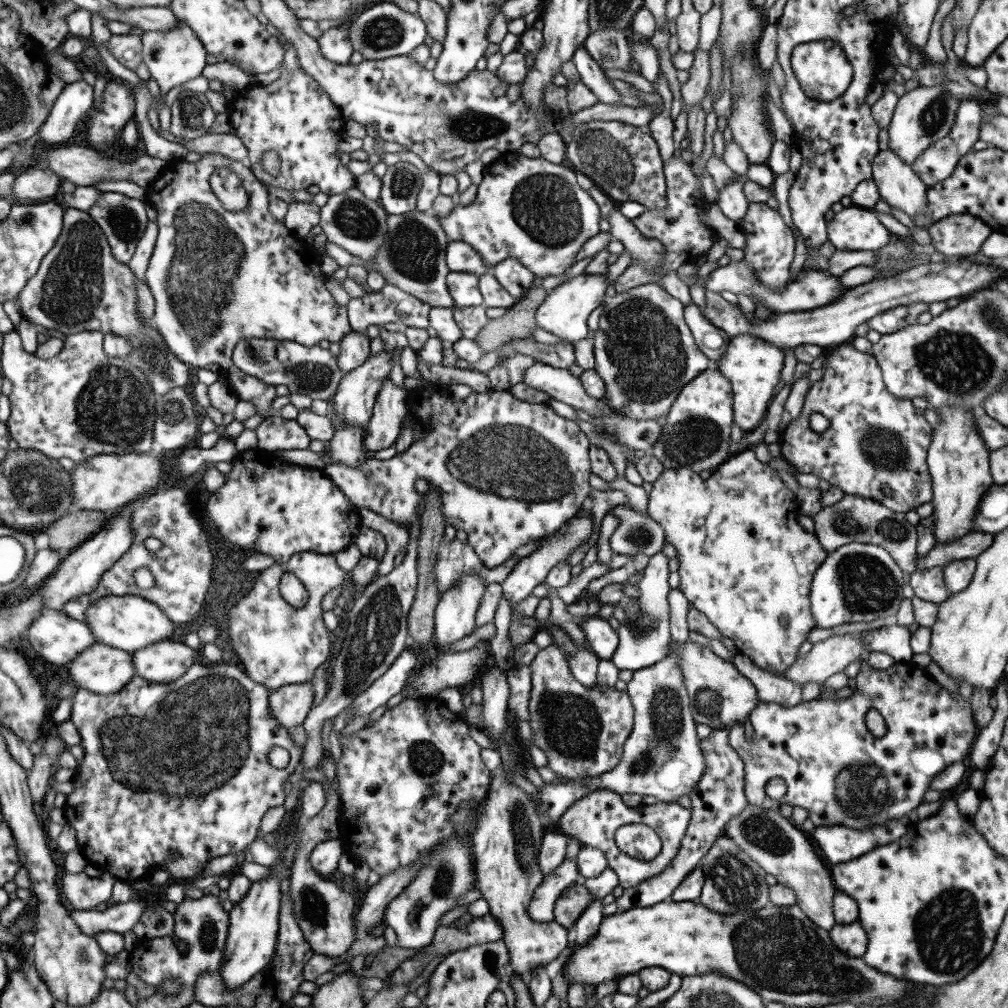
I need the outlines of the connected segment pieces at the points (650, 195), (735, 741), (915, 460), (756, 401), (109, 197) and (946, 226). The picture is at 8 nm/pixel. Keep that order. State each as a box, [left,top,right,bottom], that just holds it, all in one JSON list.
[[565,121,666,209],[727,660,978,829],[777,342,932,513],[716,334,784,433],[86,191,148,264],[928,214,991,259]]

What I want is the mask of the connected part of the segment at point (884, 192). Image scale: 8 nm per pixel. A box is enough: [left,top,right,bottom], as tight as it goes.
[870,148,928,218]

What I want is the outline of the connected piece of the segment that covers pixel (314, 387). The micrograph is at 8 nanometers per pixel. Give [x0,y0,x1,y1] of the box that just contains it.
[235,337,342,400]

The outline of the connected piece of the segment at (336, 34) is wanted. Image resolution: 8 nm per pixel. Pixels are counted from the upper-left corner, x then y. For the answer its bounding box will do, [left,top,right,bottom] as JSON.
[315,25,353,65]

